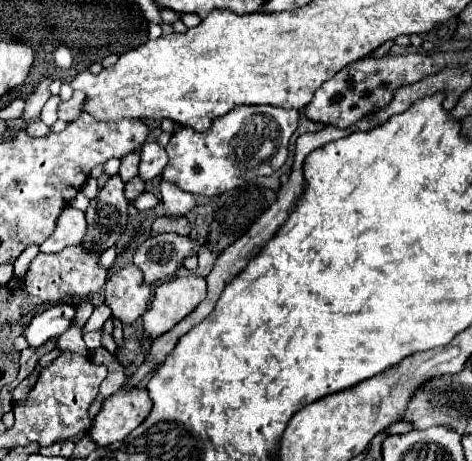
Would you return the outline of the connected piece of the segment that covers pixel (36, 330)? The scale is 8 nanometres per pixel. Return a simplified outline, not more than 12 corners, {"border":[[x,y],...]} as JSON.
{"border":[[56,304],[32,316],[24,328],[30,348],[64,334],[74,306]]}

